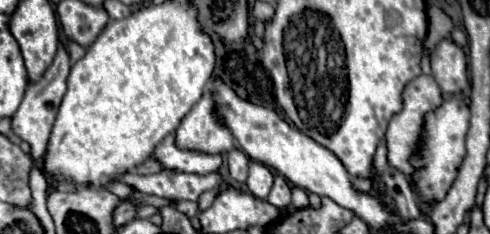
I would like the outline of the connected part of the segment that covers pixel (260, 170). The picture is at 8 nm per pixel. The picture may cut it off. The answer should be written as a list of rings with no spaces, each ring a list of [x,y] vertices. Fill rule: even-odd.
[[[252,162],[250,164],[250,174],[248,174],[248,180],[246,180],[246,186],[248,186],[250,194],[264,200],[268,196],[270,188],[272,188],[272,184],[274,184],[274,176],[268,170],[268,166],[264,166],[262,162]]]

